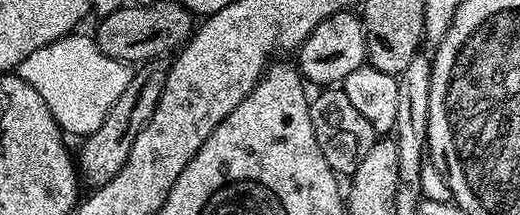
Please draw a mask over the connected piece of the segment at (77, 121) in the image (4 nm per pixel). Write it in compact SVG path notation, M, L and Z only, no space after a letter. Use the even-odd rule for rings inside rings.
M69 35L50 43L46 49L33 51L26 55L18 66L18 75L30 87L42 95L46 107L54 115L65 134L80 133L87 135L93 128L106 119L110 107L126 91L126 83L130 83L133 70L118 59L110 59L96 45L95 40Z

